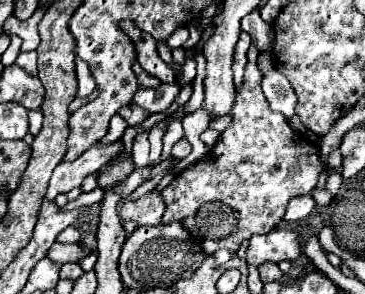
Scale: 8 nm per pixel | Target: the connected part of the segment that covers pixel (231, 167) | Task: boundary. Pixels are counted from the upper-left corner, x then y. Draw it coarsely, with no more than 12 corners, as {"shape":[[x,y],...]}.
{"shape":[[249,47],[233,123],[161,191],[205,255],[269,233],[323,171],[261,91]]}

